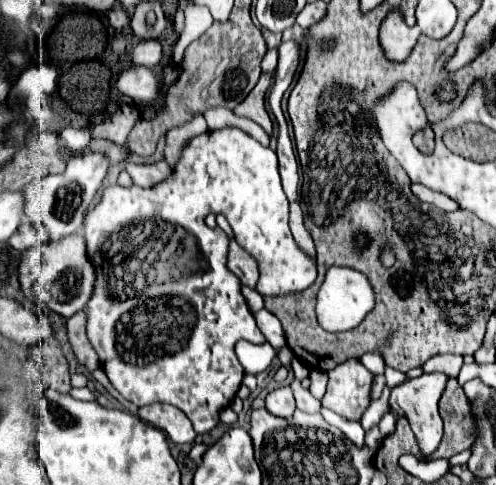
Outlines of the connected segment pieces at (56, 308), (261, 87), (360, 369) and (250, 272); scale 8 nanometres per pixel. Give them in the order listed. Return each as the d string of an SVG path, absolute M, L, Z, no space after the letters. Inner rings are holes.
M78 234L60 238L56 242L44 242L32 250L26 250L20 258L20 286L26 290L24 294L30 296L30 278L32 278L32 288L36 294L38 304L46 304L52 312L68 318L82 310L92 296L94 288L94 268L88 260L86 254L86 244L84 238Z
M262 74L256 88L246 96L246 100L242 104L236 106L236 114L238 116L246 116L250 120L254 120L256 124L260 124L268 134L272 132L272 120L266 112L266 106L264 106L264 96L266 96L266 90L272 82L272 74Z
M346 360L328 372L326 394L322 406L348 418L360 420L368 408L368 392L372 384L372 372L368 372L358 360Z
M230 240L228 268L232 268L232 272L240 278L240 282L244 286L256 288L256 282L258 282L258 264L256 264L256 260L242 246L236 244L236 240Z

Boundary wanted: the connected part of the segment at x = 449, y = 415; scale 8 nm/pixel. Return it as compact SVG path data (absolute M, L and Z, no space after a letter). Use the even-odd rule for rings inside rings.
M448 378L444 396L440 398L440 410L444 420L444 438L438 450L453 450L456 455L472 446L474 422L470 416L470 404L456 378Z

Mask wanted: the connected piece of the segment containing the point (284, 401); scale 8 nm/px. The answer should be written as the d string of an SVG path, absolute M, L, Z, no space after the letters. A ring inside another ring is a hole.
M282 386L282 388L272 390L272 392L266 396L266 408L268 408L274 416L292 418L294 410L296 410L292 390L290 390L288 386Z

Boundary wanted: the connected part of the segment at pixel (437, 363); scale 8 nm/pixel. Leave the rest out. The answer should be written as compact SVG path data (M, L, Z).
M438 354L438 356L432 356L428 362L424 362L420 368L422 372L444 372L448 376L458 376L460 366L462 366L462 356Z

